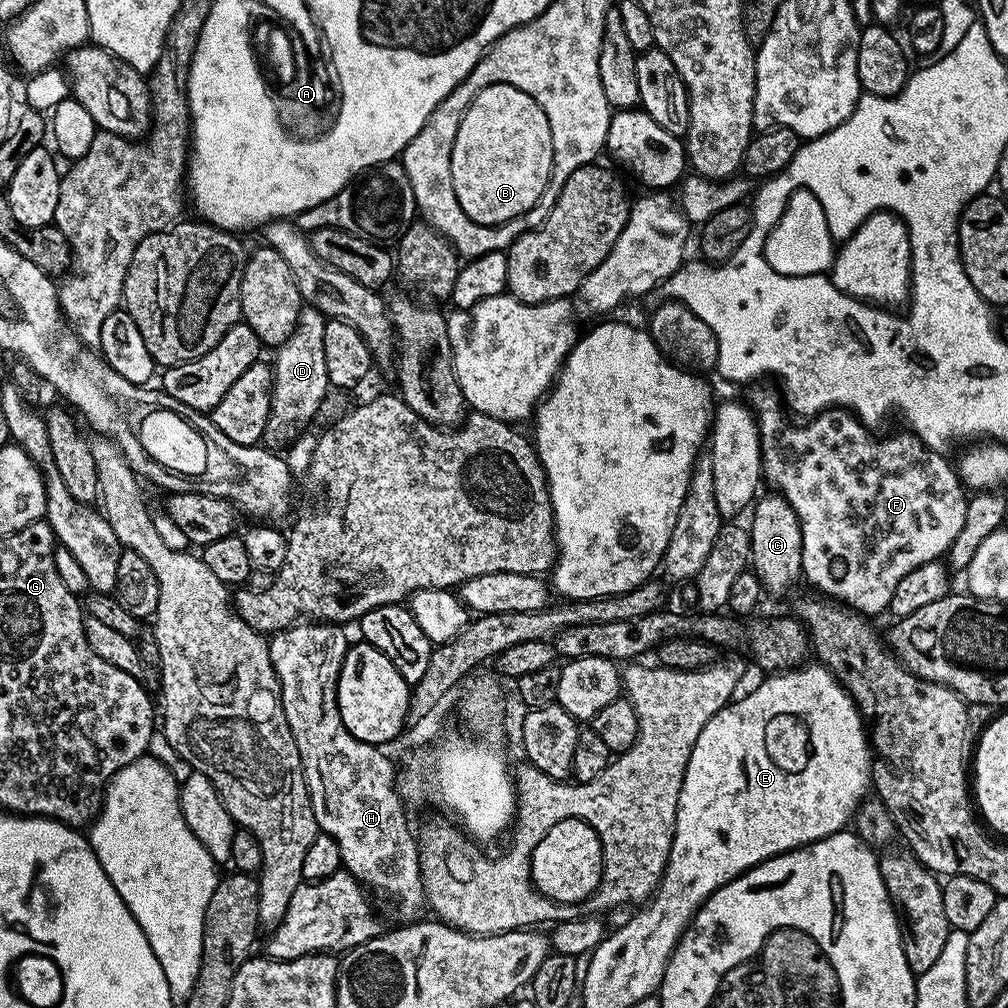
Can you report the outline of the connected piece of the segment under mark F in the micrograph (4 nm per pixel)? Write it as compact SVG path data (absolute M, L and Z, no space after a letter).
M756 388L746 397L747 403L753 412L756 413L756 422L760 426L760 457L764 463L762 473L763 479L772 483L771 487L790 502L794 514L798 514L798 522L802 530L802 576L809 580L815 591L821 597L847 604L856 612L862 612L869 618L876 618L880 611L887 609L894 598L894 590L898 587L898 582L910 574L910 570L918 570L931 560L940 560L941 557L951 549L952 544L958 538L958 533L962 530L962 521L966 518L966 506L968 496L965 485L962 483L957 469L948 465L947 455L930 450L923 444L919 436L912 435L911 431L903 430L897 436L888 436L885 440L879 440L876 436L871 436L869 425L860 423L851 411L839 406L829 408L811 417L807 422L796 422L800 424L788 424L784 428L784 416L786 408L782 403L782 396L779 391L772 388Z

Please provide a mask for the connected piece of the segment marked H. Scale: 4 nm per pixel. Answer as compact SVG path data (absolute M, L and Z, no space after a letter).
M297 622L292 627L275 633L268 640L270 662L280 683L280 697L286 710L286 722L290 722L298 754L302 758L317 829L338 842L343 871L359 880L365 889L373 893L376 891L390 903L396 904L398 915L416 918L421 915L420 907L423 909L426 901L418 862L418 840L414 835L414 828L412 832L411 826L408 825L408 816L404 813L405 801L400 799L398 768L396 772L391 758L384 753L387 751L354 738L354 734L346 730L342 714L338 710L338 678L350 647L350 639L348 640L344 631L338 624Z

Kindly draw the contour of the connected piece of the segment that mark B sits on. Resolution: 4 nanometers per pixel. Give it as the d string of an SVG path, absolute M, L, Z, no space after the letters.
M511 86L506 88L488 88L478 98L476 104L470 110L470 116L466 116L460 136L456 136L458 146L458 166L466 164L466 172L474 174L474 194L470 197L474 206L482 214L482 222L497 230L506 230L506 226L513 221L523 219L533 214L540 208L541 200L545 193L552 188L553 179L556 177L557 151L546 148L546 126L540 122L546 118L546 114L540 114L540 108L533 104L526 106L526 97L522 90L516 90Z

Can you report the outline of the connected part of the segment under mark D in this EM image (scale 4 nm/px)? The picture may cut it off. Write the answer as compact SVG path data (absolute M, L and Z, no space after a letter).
M301 307L300 317L296 323L294 334L275 349L276 361L271 361L272 369L272 409L264 427L263 443L273 450L284 450L284 447L311 422L320 403L330 393L328 375L326 374L326 317L317 308Z

